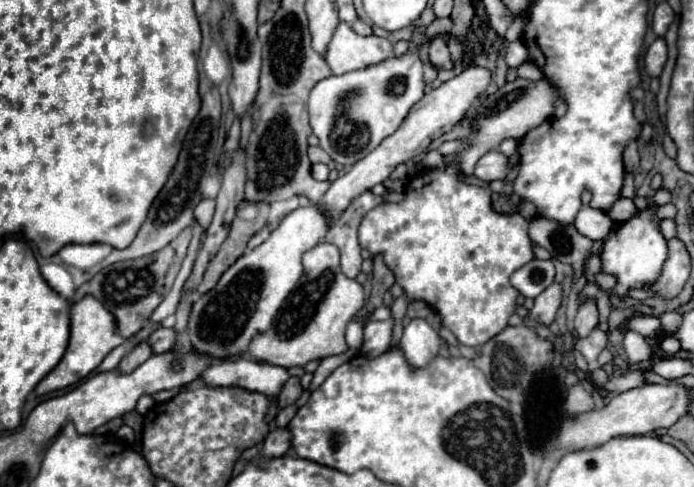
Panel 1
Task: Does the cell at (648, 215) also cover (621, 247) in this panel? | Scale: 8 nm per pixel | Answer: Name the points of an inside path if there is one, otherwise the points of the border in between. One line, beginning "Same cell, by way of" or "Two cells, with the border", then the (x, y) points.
Same cell, by way of (635, 232)

